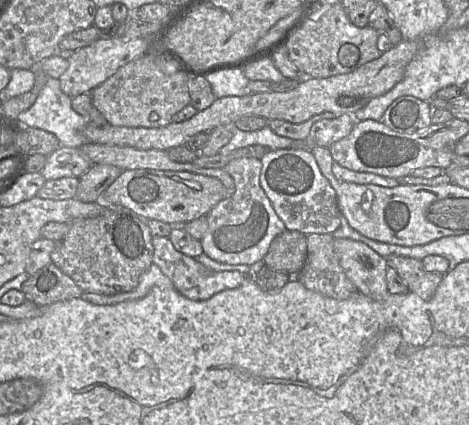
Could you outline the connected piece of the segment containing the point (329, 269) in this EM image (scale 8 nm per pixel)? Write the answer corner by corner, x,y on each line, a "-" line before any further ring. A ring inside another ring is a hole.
310,234
306,237
306,262
300,272
292,277
298,279
307,289
337,300
348,299
359,292
341,267
339,257
334,249
335,238
332,234

